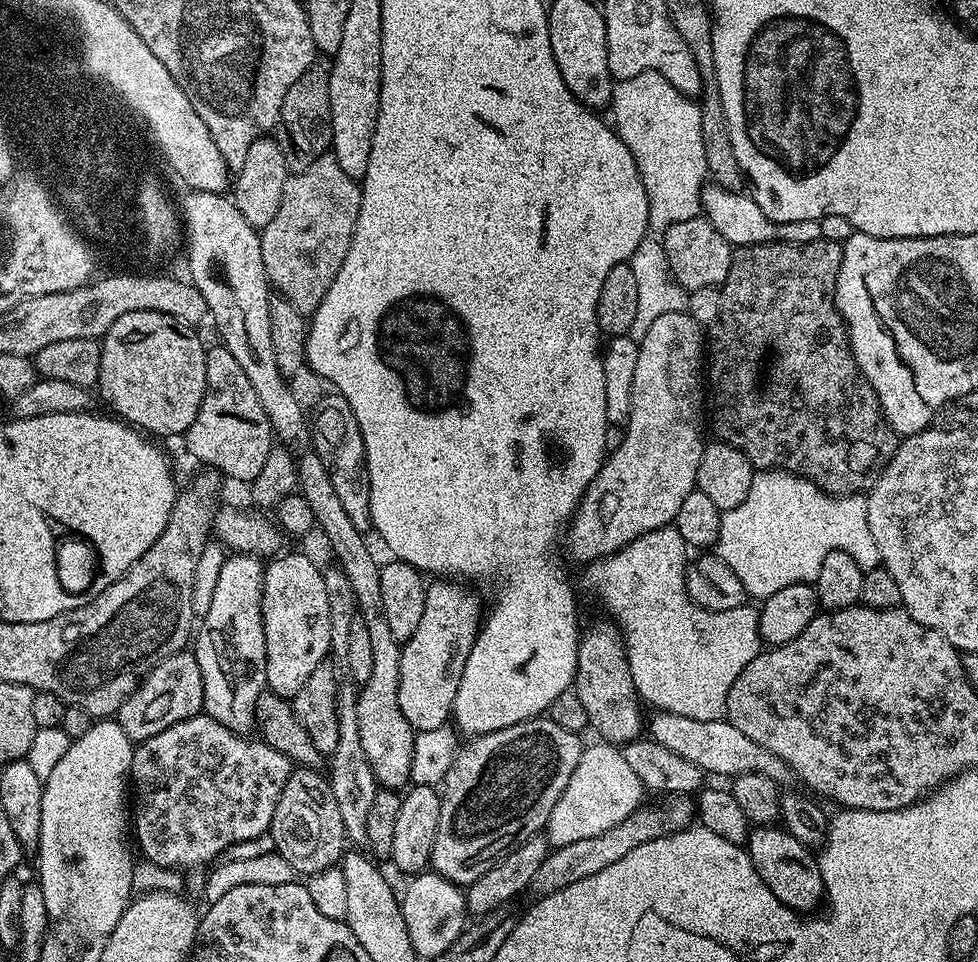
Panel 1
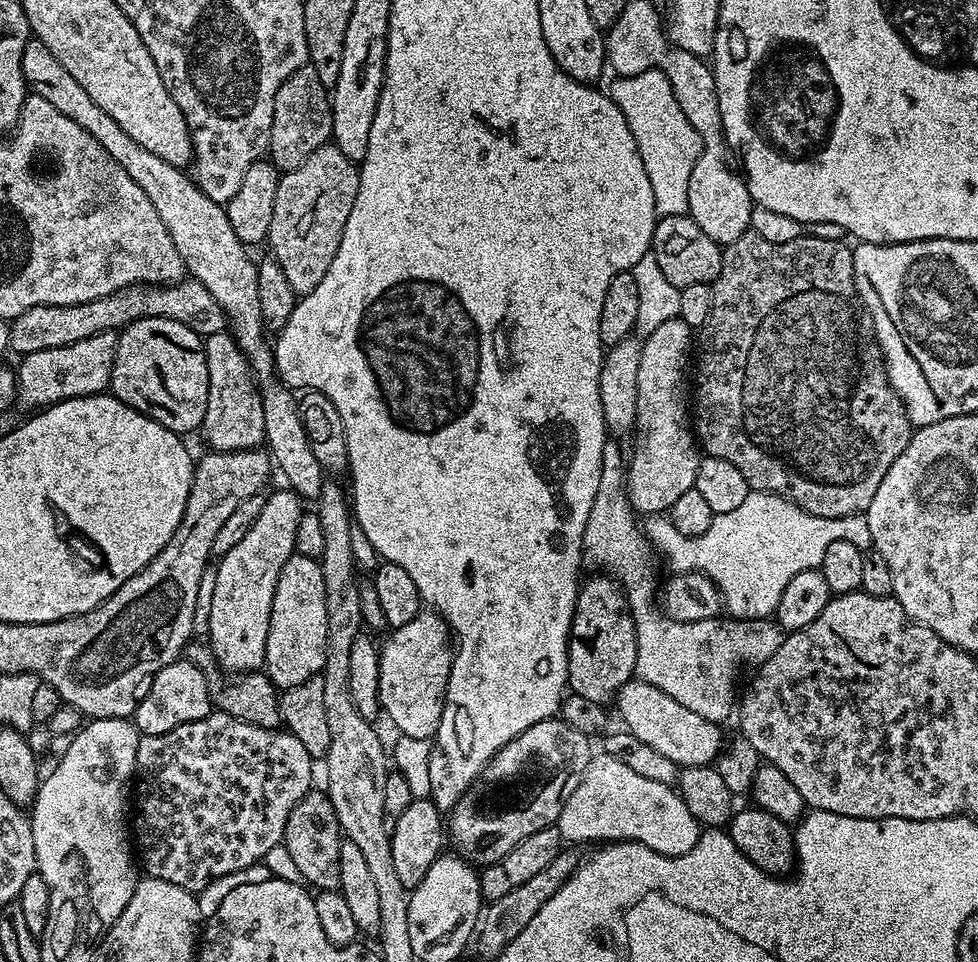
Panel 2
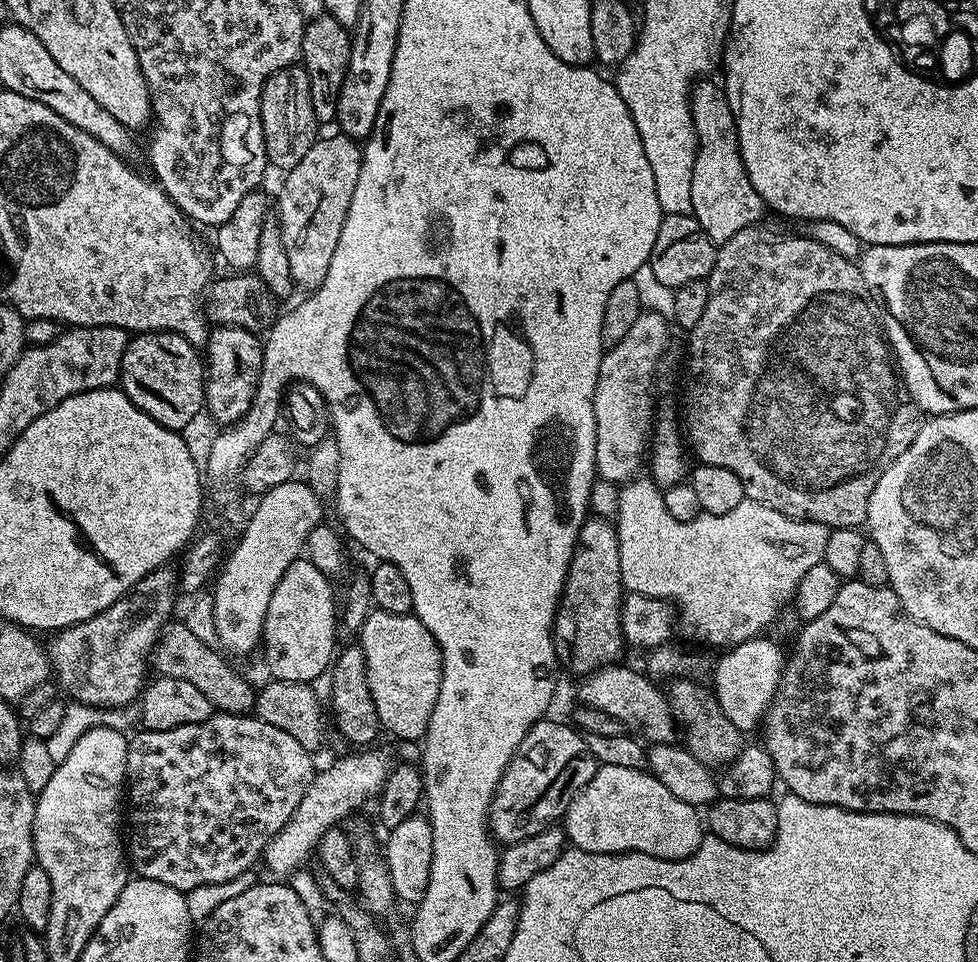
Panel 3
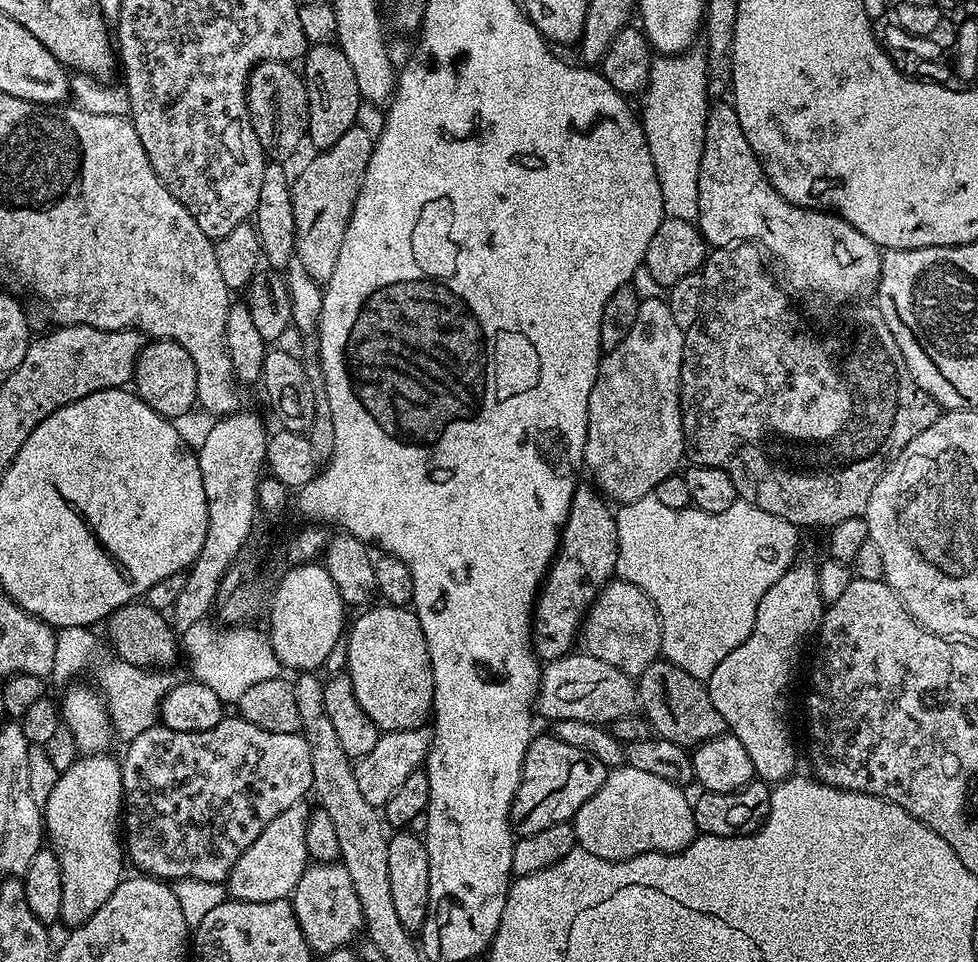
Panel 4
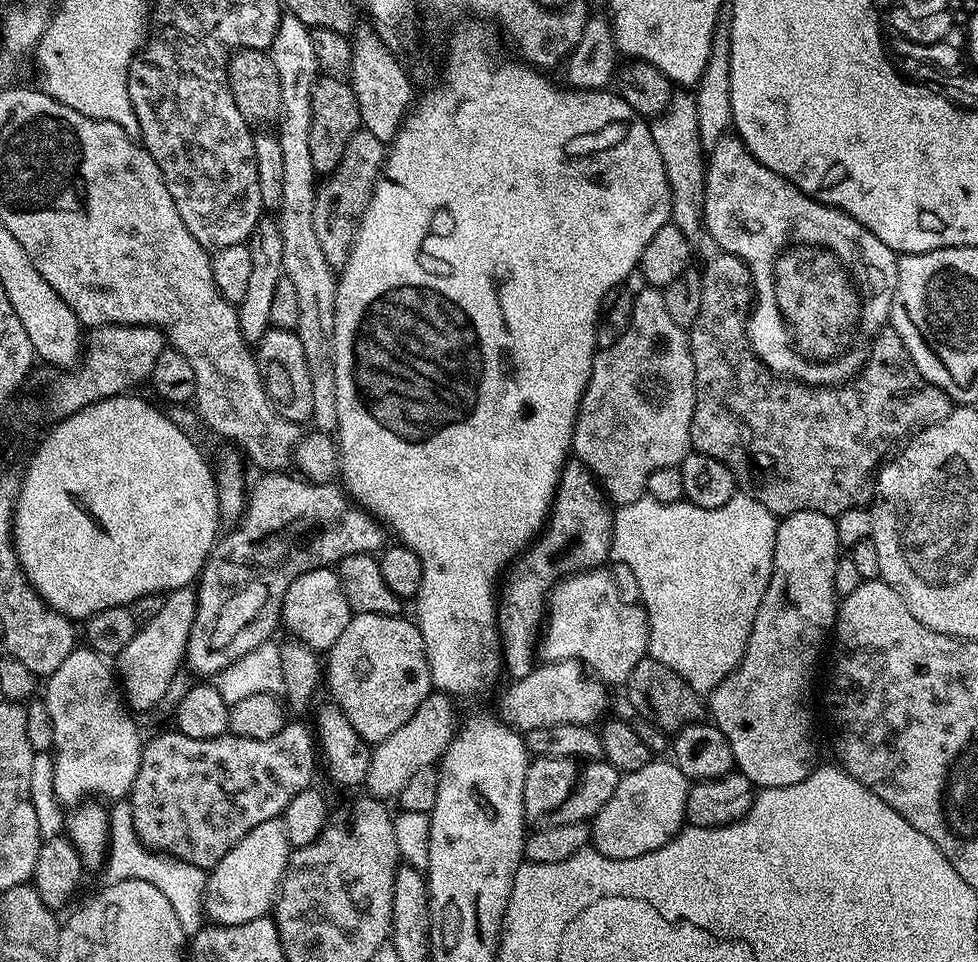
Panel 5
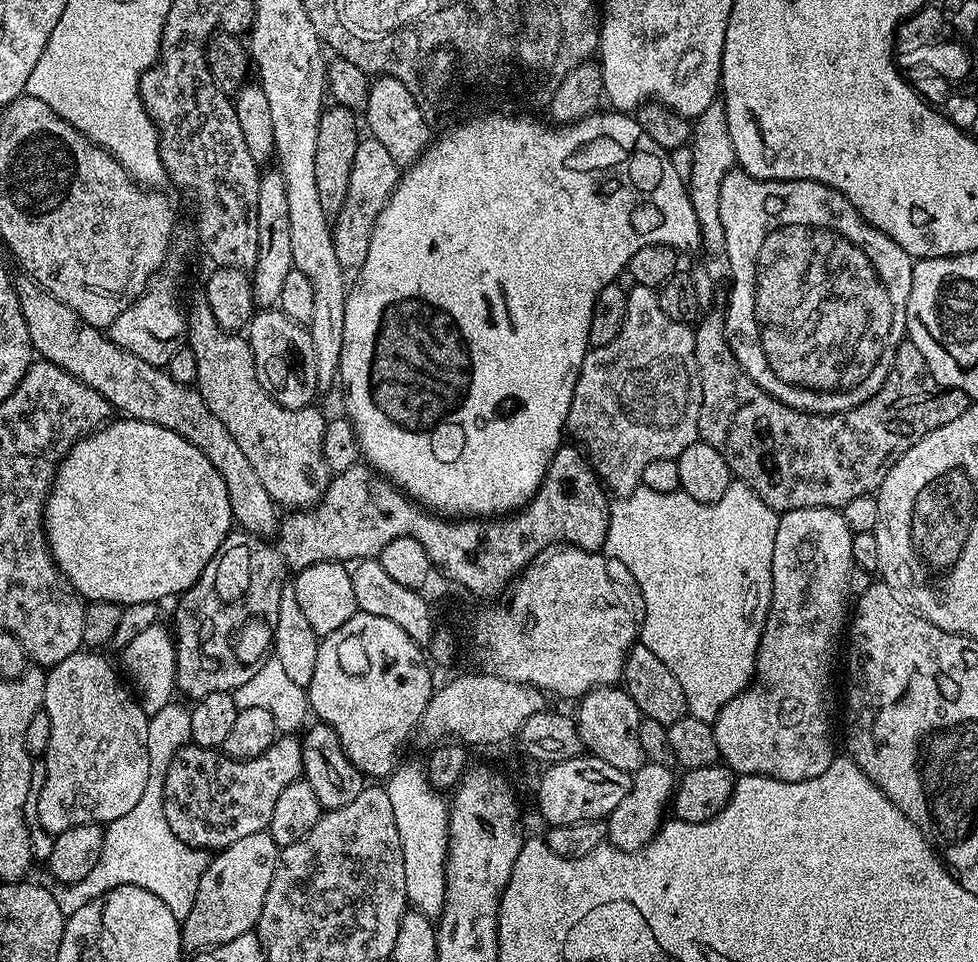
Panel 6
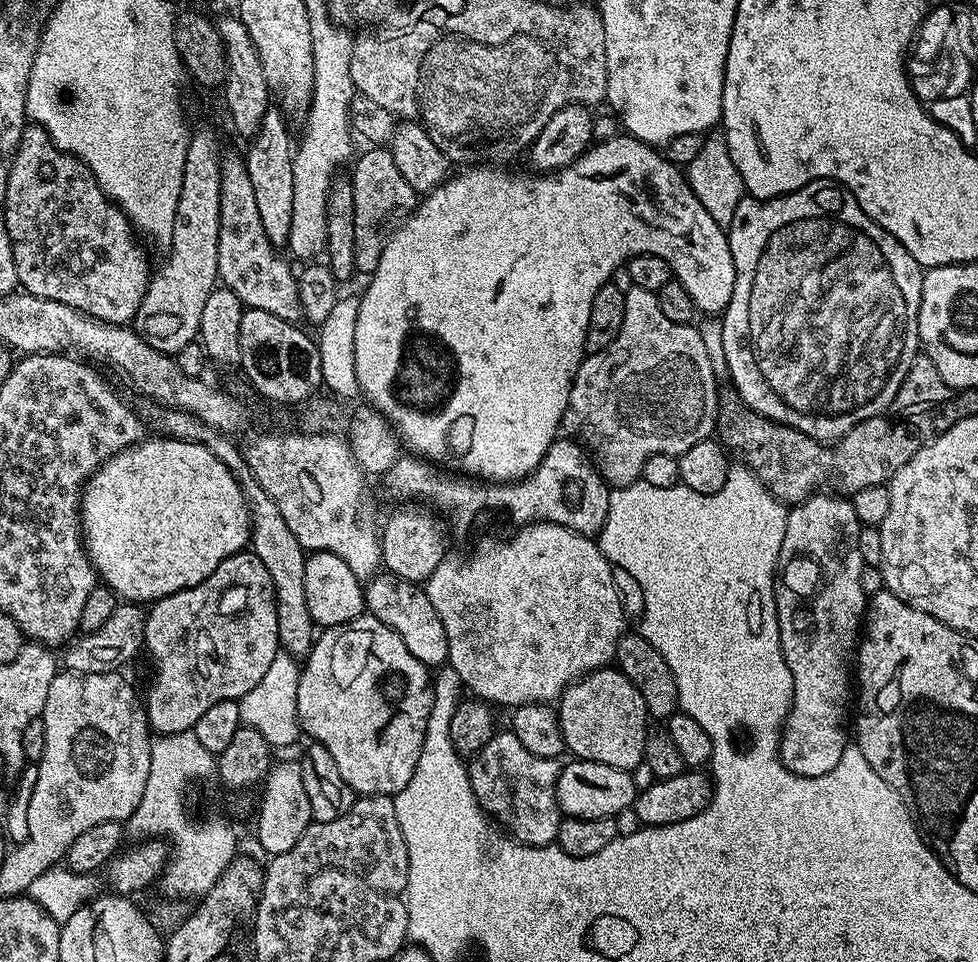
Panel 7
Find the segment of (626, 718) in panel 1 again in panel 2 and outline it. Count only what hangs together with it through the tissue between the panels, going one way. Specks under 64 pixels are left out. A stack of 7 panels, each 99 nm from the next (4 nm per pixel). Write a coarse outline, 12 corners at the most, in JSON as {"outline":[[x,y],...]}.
{"outline":[[607,574],[576,595],[568,688],[607,705],[636,676],[636,623]]}

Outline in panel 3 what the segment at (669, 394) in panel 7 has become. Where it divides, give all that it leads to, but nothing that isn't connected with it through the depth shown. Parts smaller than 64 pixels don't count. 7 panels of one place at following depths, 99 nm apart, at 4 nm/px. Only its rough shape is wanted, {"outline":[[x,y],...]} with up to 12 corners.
{"outline":[[641,311],[594,390],[596,475],[637,475],[669,321]]}

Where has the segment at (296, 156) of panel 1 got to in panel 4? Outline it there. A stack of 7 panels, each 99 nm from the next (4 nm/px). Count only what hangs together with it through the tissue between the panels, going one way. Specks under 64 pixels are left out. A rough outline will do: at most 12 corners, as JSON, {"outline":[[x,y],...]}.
{"outline":[[267,60],[248,76],[248,113],[265,157],[306,140],[304,77]]}

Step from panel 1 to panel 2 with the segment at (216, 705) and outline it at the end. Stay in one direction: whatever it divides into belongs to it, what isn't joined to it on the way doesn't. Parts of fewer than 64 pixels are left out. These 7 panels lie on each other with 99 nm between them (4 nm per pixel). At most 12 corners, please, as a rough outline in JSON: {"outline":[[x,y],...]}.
{"outline":[[301,497],[265,499],[215,565],[207,643],[228,674],[265,667]]}

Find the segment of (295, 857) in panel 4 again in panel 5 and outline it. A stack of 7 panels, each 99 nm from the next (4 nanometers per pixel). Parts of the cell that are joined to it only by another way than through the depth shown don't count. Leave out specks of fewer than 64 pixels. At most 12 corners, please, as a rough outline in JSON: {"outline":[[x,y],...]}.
{"outline":[[283,819],[254,826],[208,872],[205,917],[269,915],[290,845]]}

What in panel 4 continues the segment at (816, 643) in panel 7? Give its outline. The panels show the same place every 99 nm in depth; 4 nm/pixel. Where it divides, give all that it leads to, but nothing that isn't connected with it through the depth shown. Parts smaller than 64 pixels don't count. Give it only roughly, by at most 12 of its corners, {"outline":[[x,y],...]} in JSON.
{"outline":[[803,560],[706,682],[756,776],[797,771],[788,695],[826,607]]}

